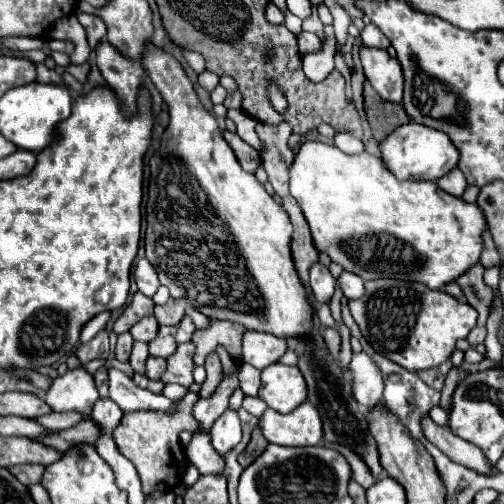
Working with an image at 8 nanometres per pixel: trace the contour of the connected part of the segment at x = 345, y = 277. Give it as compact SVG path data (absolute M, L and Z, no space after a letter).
M342 272L340 286L342 286L342 292L346 298L360 298L364 294L364 280L350 272Z

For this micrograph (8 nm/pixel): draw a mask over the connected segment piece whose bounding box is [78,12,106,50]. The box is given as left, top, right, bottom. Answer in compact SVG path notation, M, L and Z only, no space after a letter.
M78 12L78 20L84 26L86 34L88 34L88 44L94 50L94 46L106 36L106 24L100 16L92 16L92 14L80 14Z

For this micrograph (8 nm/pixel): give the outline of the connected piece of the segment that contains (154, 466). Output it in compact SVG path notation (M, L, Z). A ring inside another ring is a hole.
M188 392L184 398L178 400L178 412L174 412L174 416L170 416L170 412L154 412L154 410L126 412L122 416L120 426L114 430L114 442L118 444L118 450L136 466L144 494L152 494L162 488L172 490L182 480L182 472L186 468L186 456L182 450L174 454L174 448L180 448L178 434L182 430L194 432L198 428L198 422L192 416L192 406L196 400L198 394Z

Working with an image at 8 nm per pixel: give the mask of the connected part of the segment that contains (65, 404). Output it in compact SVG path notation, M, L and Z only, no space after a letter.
M80 366L52 380L44 400L54 412L78 412L86 420L98 400L98 390L94 388L92 376Z

